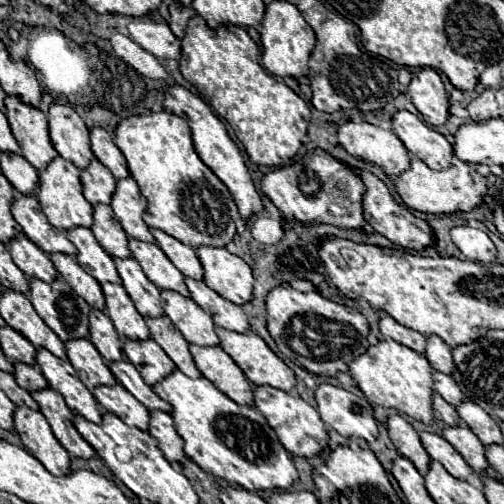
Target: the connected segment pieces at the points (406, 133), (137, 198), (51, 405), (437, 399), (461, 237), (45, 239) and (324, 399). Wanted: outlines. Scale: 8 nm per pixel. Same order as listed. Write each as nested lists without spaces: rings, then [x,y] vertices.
[[[399,110],[393,116],[393,132],[405,144],[405,148],[421,158],[433,170],[447,170],[453,160],[453,144],[429,128],[423,120],[407,110]]]
[[[123,178],[117,182],[117,190],[113,194],[111,208],[119,218],[123,230],[141,242],[155,242],[149,226],[143,222],[143,214],[147,210],[147,200],[143,198],[137,182],[133,178]]]
[[[39,390],[31,394],[33,400],[39,404],[41,414],[47,418],[55,438],[63,444],[63,448],[77,458],[93,458],[95,450],[91,448],[89,442],[83,440],[83,436],[77,432],[75,424],[73,424],[73,412],[67,408],[63,396],[57,390]]]
[[[437,392],[433,394],[433,408],[441,414],[441,418],[443,418],[445,424],[449,424],[449,426],[459,426],[459,424],[463,424],[463,420],[459,418],[457,410],[455,410],[451,404],[447,404]]]
[[[459,226],[459,228],[453,228],[449,234],[453,244],[469,260],[481,262],[481,264],[491,264],[497,260],[497,248],[483,230],[477,230],[471,226]]]
[[[17,194],[15,202],[13,202],[13,218],[23,228],[23,234],[33,244],[37,244],[43,252],[47,252],[47,254],[63,252],[67,256],[77,254],[77,248],[67,240],[65,232],[61,232],[49,224],[37,198]]]
[[[321,384],[315,390],[315,400],[323,422],[335,428],[343,438],[357,436],[371,442],[379,436],[373,408],[363,396],[355,396],[339,386]]]

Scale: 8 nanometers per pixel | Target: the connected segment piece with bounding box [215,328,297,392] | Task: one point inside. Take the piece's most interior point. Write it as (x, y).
(261, 365)

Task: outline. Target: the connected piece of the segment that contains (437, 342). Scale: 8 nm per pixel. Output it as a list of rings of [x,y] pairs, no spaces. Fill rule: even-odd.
[[[429,336],[427,338],[427,352],[425,352],[429,364],[443,372],[443,374],[453,374],[455,372],[455,362],[451,356],[451,346],[447,346],[439,336]]]

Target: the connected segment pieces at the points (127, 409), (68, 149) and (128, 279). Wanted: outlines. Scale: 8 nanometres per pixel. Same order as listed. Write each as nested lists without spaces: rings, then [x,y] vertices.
[[[121,384],[99,386],[93,390],[93,396],[107,412],[119,416],[127,426],[135,426],[139,430],[149,428],[149,410],[139,400],[133,400]]]
[[[53,104],[49,108],[49,134],[59,156],[73,162],[79,170],[89,166],[93,160],[89,130],[83,118],[71,106]]]
[[[115,258],[119,276],[123,280],[123,286],[127,290],[127,294],[131,296],[131,300],[135,302],[135,308],[139,310],[141,316],[163,316],[163,308],[161,308],[161,300],[159,300],[159,288],[143,274],[139,262],[135,258]]]

